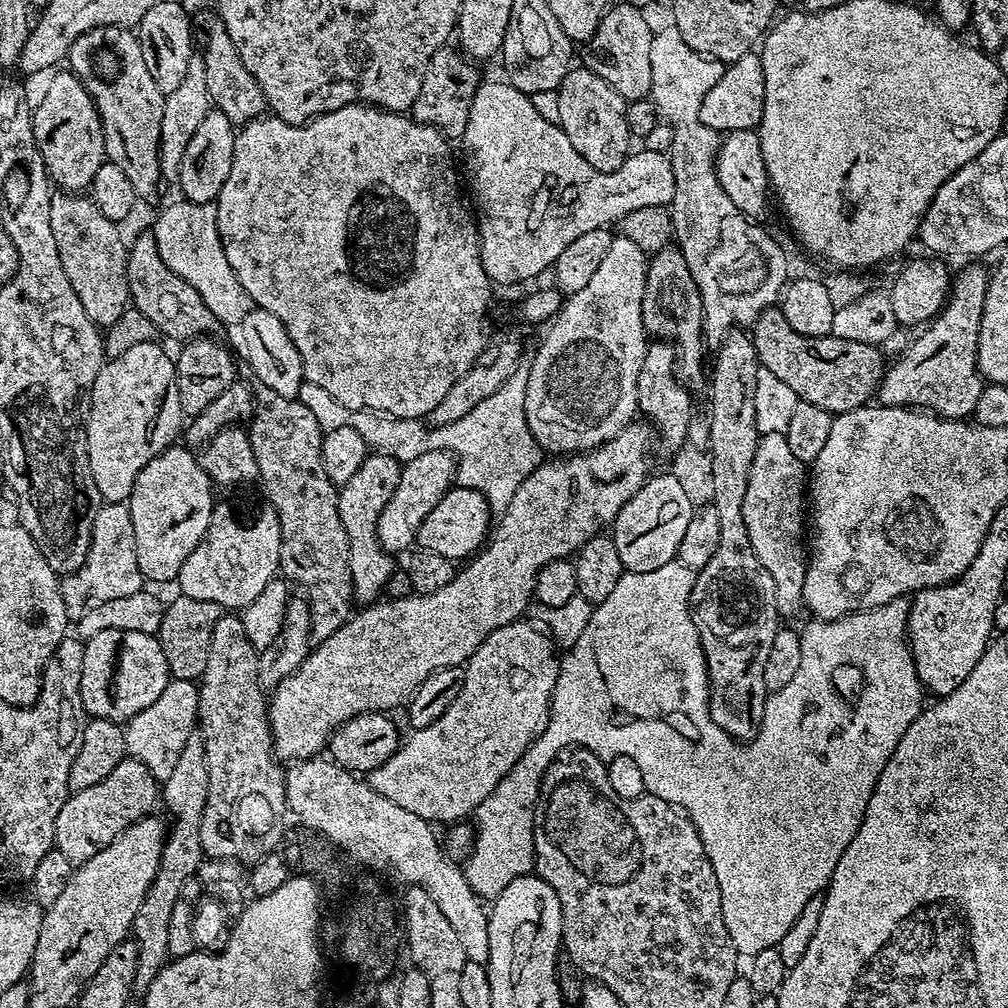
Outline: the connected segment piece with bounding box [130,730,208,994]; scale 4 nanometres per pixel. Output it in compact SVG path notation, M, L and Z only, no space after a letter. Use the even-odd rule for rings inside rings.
M194 730L186 738L186 746L182 746L182 754L178 754L178 762L174 765L170 778L162 782L162 808L164 804L170 823L166 828L164 849L158 862L156 877L154 882L150 882L150 890L146 890L146 898L142 898L142 906L138 906L138 914L134 914L130 933L138 950L138 968L133 984L137 993L147 992L150 982L154 982L164 965L169 963L170 914L174 914L174 902L183 895L186 882L199 873L201 861L205 859L200 841L200 823L202 810L206 806L207 789L208 771L204 743L199 731Z

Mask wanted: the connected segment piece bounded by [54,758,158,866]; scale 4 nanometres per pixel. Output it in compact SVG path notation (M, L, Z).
M131 758L120 760L118 766L114 766L114 770L106 774L106 778L102 778L102 782L97 782L95 786L86 786L86 790L71 793L65 800L62 810L58 810L58 818L54 826L55 851L60 852L62 858L66 858L66 862L74 866L85 864L90 858L94 858L94 854L98 854L98 850L110 846L110 842L114 842L114 838L118 838L122 830L126 830L134 822L149 815L155 809L152 808L155 804L157 807L158 781L150 774L150 770L146 770L142 762Z

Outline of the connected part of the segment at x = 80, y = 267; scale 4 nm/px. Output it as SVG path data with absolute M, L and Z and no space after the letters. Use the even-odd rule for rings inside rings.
M56 194L53 195L50 206L50 230L54 230L54 243L58 246L58 258L62 258L62 270L66 270L66 278L70 278L70 286L74 286L74 294L78 294L78 302L82 302L82 310L86 312L86 318L90 318L101 329L108 329L111 324L118 322L118 318L130 304L128 299L128 254L126 245L119 240L117 225L110 218L106 218L106 214L102 214L102 210L98 210L98 206L94 206L94 202L87 195Z

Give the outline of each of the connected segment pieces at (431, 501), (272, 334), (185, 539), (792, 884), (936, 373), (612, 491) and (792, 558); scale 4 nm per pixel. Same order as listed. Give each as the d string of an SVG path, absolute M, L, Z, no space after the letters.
M450 452L420 454L401 467L398 486L394 486L390 502L386 502L386 506L382 506L382 514L378 514L376 537L385 552L404 554L416 544L418 526L426 522L426 514L430 514L430 510L434 510L434 506L438 506L440 499L453 487L455 474L456 462Z
M253 306L244 318L234 326L236 332L232 336L231 347L235 355L248 363L250 371L256 375L261 389L270 389L287 400L295 400L300 395L301 386L306 382L301 354L294 342L290 341L285 326L270 314L270 310L262 310Z
M173 446L146 462L126 501L130 522L134 522L138 570L151 583L153 580L156 584L171 585L182 570L182 562L190 558L194 546L202 542L210 526L214 485L206 470L202 470L199 459L187 451L191 452L187 447Z
M679 559L666 562L666 566L658 566L658 570L649 572L624 572L614 585L614 590L592 610L590 622L586 622L586 630L578 637L578 642L563 653L560 660L560 673L552 691L552 702L548 709L548 725L546 730L532 745L514 762L514 766L494 786L494 790L477 806L474 813L474 839L472 851L463 861L462 869L466 882L480 898L495 898L514 882L514 878L529 875L534 868L532 850L532 819L536 813L536 801L540 799L540 783L558 754L577 746L585 748L593 755L607 762L613 756L634 758L638 770L642 770L645 789L651 795L662 798L673 808L684 813L691 820L702 838L702 846L708 855L710 866L714 866L714 878L718 878L718 890L722 894L722 918L726 922L726 930L741 957L751 958L767 948L779 946L786 930L798 922L798 914L802 914L806 902L810 898L821 895L832 880L834 866L838 866L838 858L850 846L850 838L858 834L858 826L862 826L862 818L866 814L866 806L870 802L870 794L874 794L874 786L886 770L886 762L890 762L890 754L894 754L894 746L902 742L902 734L910 730L914 718L922 711L920 699L926 696L920 686L920 679L914 670L912 650L908 646L908 605L907 599L901 598L886 602L880 608L872 608L868 612L855 612L837 620L809 619L805 628L799 629L802 642L802 664L798 674L790 681L790 686L782 686L782 690L771 693L765 699L764 713L758 734L753 740L737 742L720 729L718 722L710 714L708 705L708 667L704 651L700 645L700 635L692 621L692 587L696 581L696 572Z
M968 262L960 273L950 280L948 299L940 315L931 321L930 326L908 348L908 353L889 367L884 373L878 400L886 408L914 408L927 410L940 417L941 420L962 420L971 417L978 406L978 398L982 398L986 381L980 374L978 358L978 330L982 324L982 306L986 306L986 290L988 289L989 269L983 268L983 263Z
M633 422L598 448L583 454L568 454L541 463L539 468L518 486L514 498L499 513L490 532L490 539L479 553L453 575L442 590L429 596L407 594L401 600L377 602L364 606L330 638L315 645L308 657L267 697L268 729L272 732L272 746L281 761L293 762L319 757L327 749L328 739L347 720L367 712L391 713L391 708L407 705L412 695L434 674L443 668L458 668L467 664L474 650L486 642L494 630L517 623L534 600L534 582L538 570L546 562L563 560L579 552L591 536L601 531L600 524L611 525L616 516L638 494L640 487L650 478L648 447L654 444L654 432L647 423Z
M763 434L754 454L750 470L750 482L746 490L746 502L742 502L742 514L750 534L750 546L758 554L758 562L766 566L770 578L774 578L774 602L781 617L801 611L804 603L802 586L806 582L808 556L806 555L806 520L800 515L806 512L806 466L794 458L790 442L784 434Z

